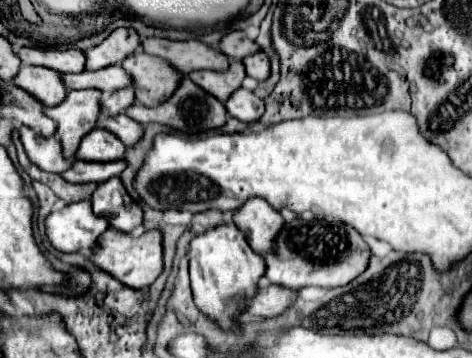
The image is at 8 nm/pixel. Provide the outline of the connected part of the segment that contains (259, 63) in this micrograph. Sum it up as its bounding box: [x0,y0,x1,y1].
[244,52,270,82]

